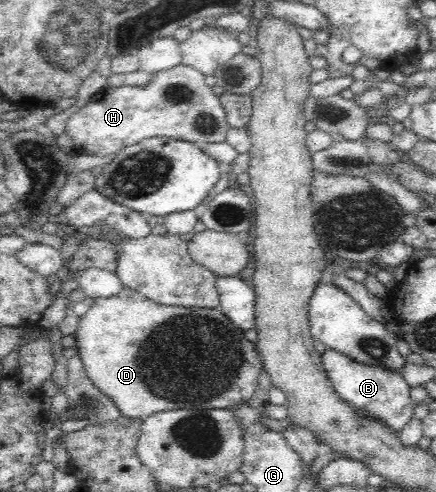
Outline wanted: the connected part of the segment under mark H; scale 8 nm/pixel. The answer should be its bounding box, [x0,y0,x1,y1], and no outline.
[65,63,229,160]

